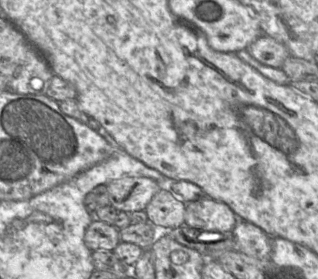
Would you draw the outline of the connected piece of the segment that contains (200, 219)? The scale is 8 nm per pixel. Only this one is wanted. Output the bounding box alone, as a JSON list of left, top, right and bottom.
[184,196,237,234]

